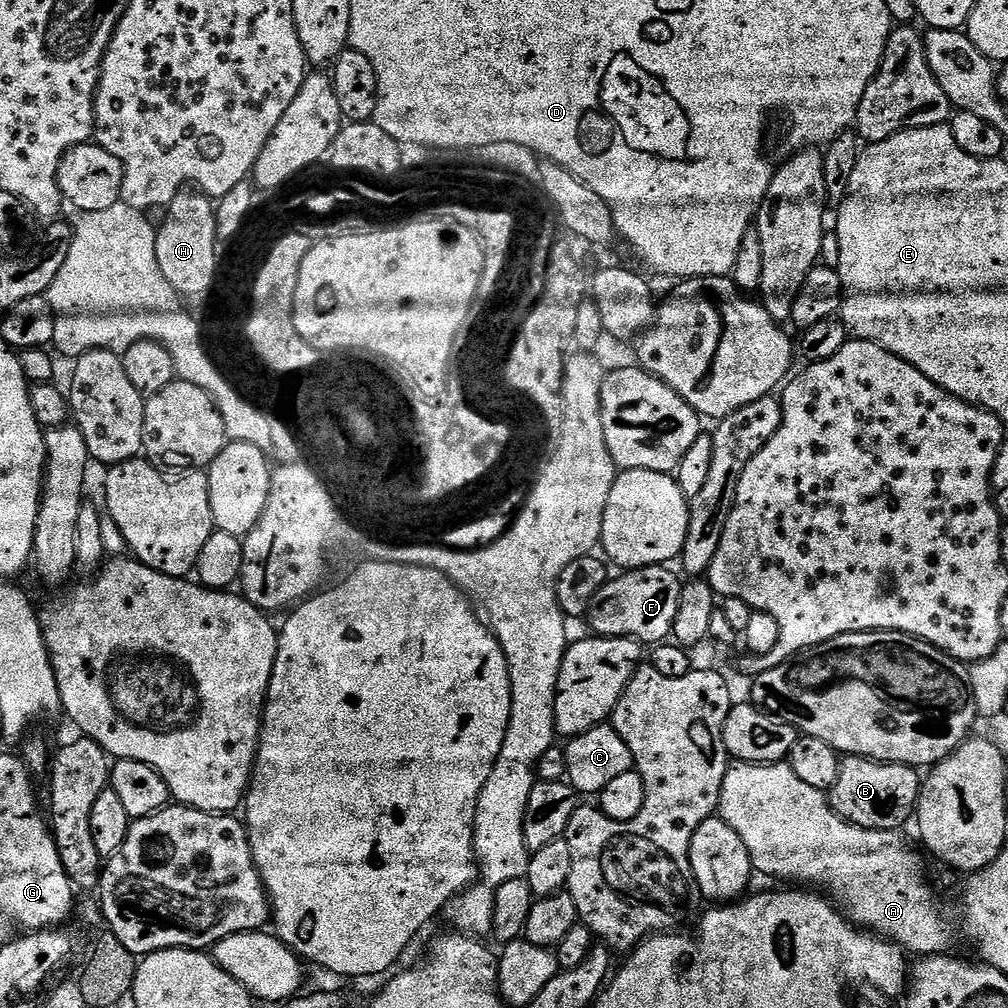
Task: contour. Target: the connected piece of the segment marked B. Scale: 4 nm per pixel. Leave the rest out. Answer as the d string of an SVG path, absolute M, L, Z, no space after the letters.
M845 755L840 761L838 778L826 793L828 804L847 824L883 832L903 829L903 824L913 819L916 803L920 801L922 776L916 772L919 771L915 767L906 764L885 764L878 760L866 760L863 756Z

